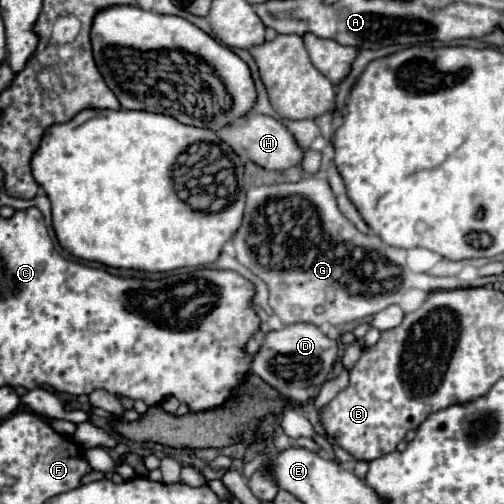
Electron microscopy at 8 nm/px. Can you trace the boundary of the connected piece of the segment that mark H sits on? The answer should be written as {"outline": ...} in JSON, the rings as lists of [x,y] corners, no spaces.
{"outline":[[[248,111],[242,119],[234,119],[234,123],[228,123],[226,127],[222,127],[222,131],[216,131],[216,135],[224,143],[228,143],[242,159],[250,159],[264,169],[274,169],[274,171],[288,169],[292,165],[298,165],[304,155],[304,151],[298,147],[290,131],[280,121],[268,115],[260,115],[256,111]]]}

